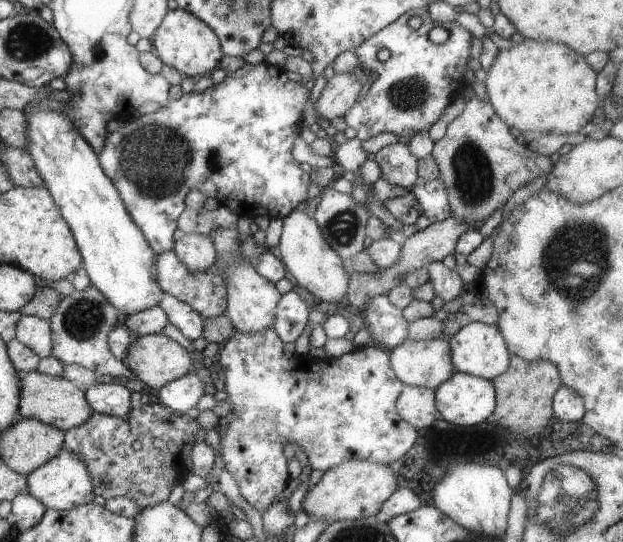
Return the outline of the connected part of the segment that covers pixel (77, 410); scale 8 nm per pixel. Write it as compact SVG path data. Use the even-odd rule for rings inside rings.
M37 370L19 371L19 388L21 388L20 417L39 420L39 422L59 428L63 432L85 424L94 413L93 408L87 402L85 391L62 376L53 378L53 376L41 374Z

